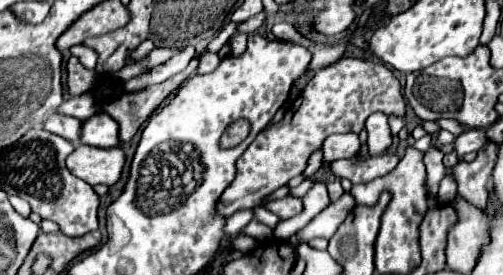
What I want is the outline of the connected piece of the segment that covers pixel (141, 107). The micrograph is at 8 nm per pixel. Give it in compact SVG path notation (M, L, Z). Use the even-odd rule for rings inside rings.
M191 60L189 66L183 72L175 74L169 80L165 80L161 84L155 84L155 86L149 86L149 88L139 90L139 92L123 94L117 100L111 100L111 102L103 104L103 110L113 120L117 120L117 124L119 124L121 142L129 142L135 136L135 132L141 128L143 122L149 120L149 116L157 110L157 106L171 92L175 92L191 74L195 74L197 64L199 64L197 60Z

